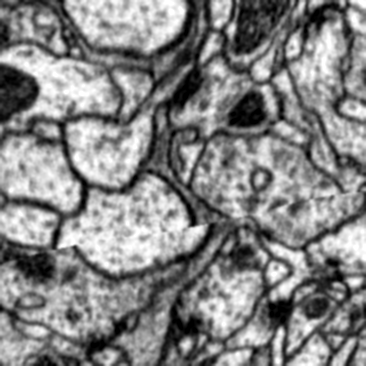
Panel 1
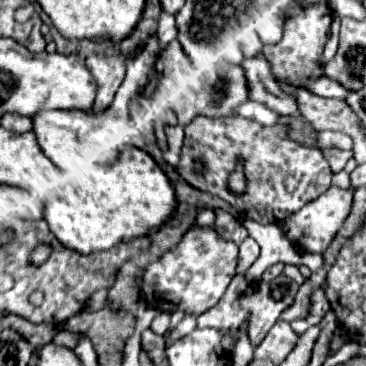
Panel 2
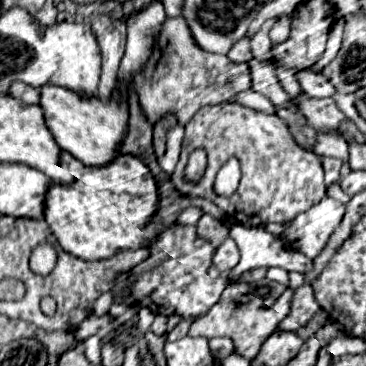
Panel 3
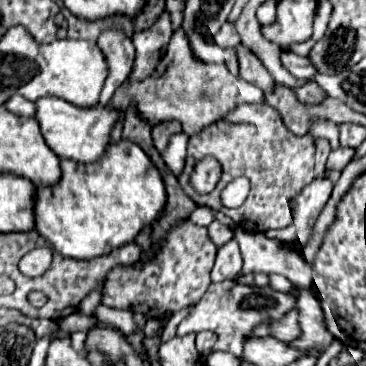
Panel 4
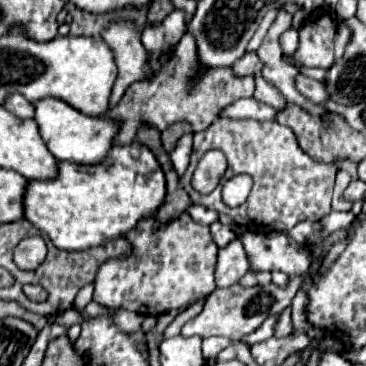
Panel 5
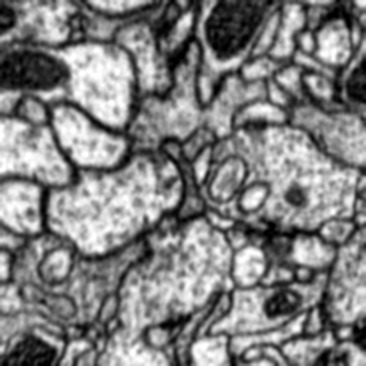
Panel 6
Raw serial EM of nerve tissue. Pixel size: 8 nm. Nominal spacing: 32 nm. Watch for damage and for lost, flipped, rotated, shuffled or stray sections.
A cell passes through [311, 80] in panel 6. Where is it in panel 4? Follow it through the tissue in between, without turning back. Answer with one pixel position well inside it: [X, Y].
[301, 67]

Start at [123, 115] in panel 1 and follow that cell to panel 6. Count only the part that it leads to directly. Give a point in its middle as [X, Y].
[153, 71]

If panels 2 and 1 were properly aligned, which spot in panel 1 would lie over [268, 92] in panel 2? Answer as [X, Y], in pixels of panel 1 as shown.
[294, 110]

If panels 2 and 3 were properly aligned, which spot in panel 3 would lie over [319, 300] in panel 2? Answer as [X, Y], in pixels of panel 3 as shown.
[310, 300]

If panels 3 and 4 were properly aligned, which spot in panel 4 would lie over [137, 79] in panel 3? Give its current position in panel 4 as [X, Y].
[140, 86]

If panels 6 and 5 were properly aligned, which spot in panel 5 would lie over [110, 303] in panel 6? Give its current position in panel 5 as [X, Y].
[85, 289]

